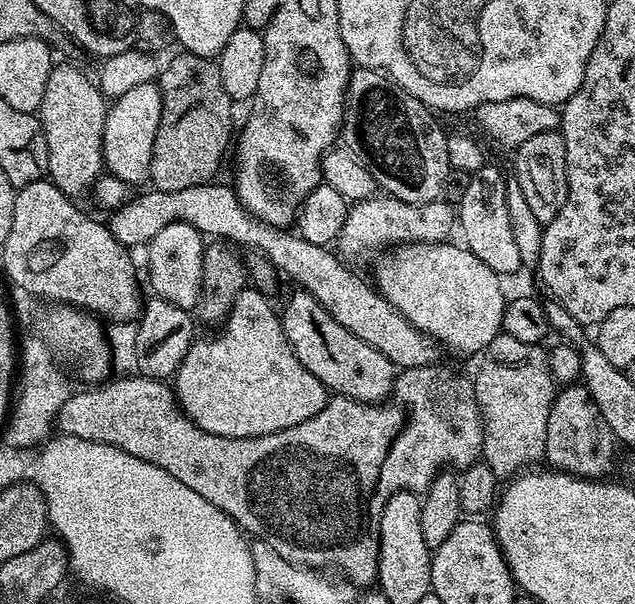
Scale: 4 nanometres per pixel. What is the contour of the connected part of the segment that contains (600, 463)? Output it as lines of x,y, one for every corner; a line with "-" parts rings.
575,382
563,387
555,395
554,405
548,414
548,438
546,439
545,463
551,469
559,472
567,472
573,476
582,476
586,480
600,480
611,475
614,468
614,447
616,441
608,422
604,422
604,414
600,414
600,406
592,398
592,394
586,389
586,385

